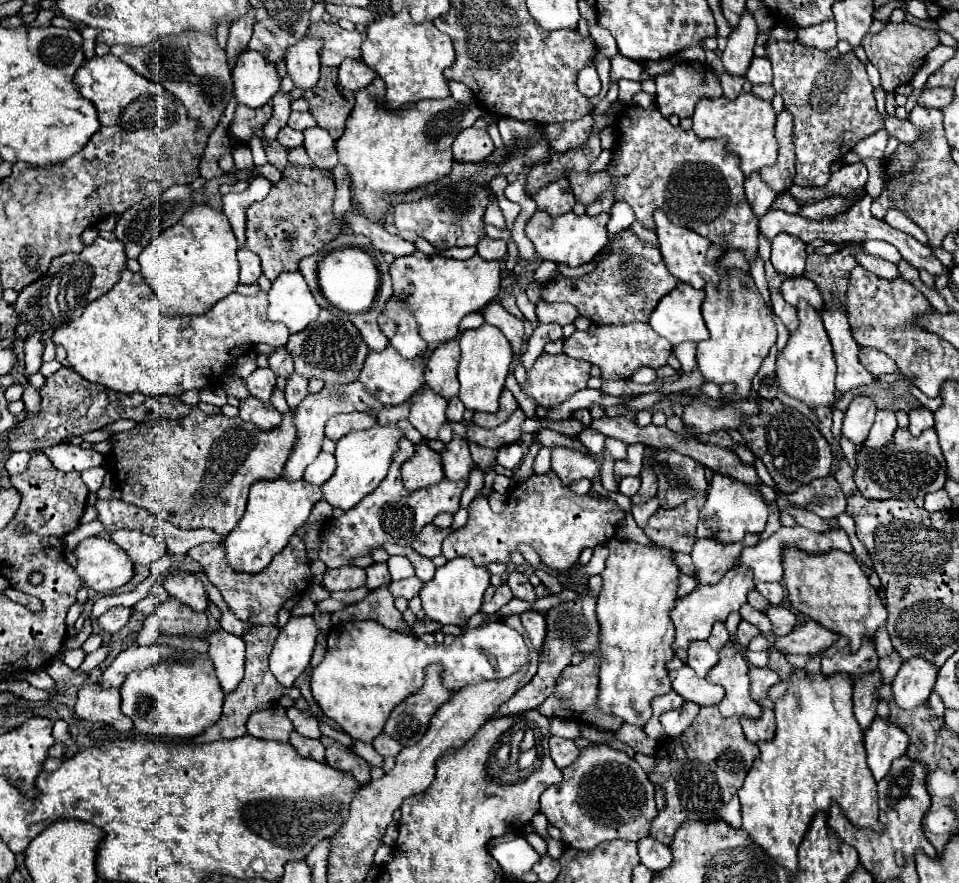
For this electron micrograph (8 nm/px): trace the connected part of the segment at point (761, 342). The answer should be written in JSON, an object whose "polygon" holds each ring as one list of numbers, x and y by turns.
{"polygon":[[730,270,728,278,720,280,716,288,713,283,704,286,705,298,702,302,702,316,710,330,710,340,700,342,696,350,698,370,706,382,724,386,726,382,734,384,734,394,742,400,750,398,752,380,760,370,770,348,776,344,776,328,772,314,752,284,752,288,740,288,740,272]]}

